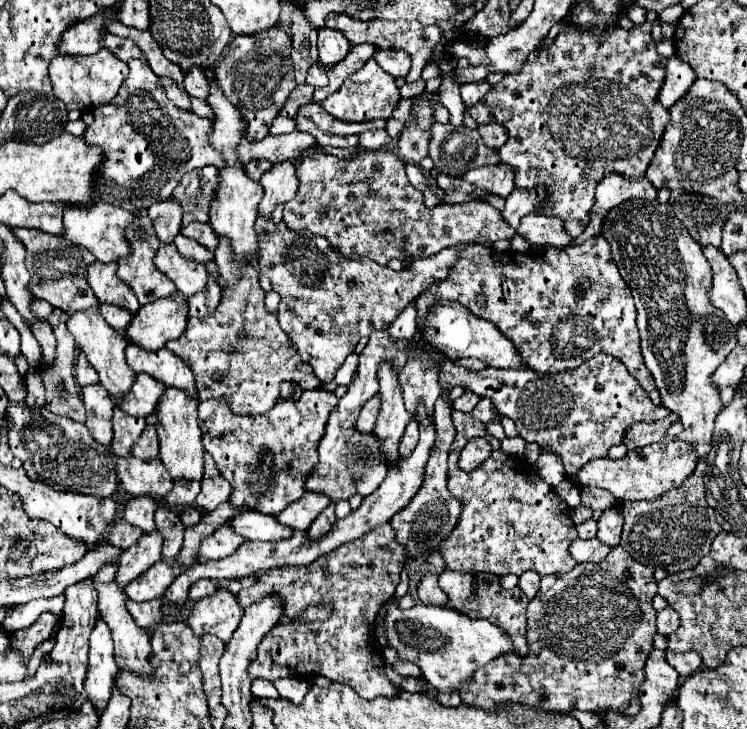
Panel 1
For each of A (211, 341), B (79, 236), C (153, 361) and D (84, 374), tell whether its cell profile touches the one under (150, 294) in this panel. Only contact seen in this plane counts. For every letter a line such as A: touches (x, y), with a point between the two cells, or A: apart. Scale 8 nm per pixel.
A: apart
B: touches (126, 240)
C: apart
D: apart

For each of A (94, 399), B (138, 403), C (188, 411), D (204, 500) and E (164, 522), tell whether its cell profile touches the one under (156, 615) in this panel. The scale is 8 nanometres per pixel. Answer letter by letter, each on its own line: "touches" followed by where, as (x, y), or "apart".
A: apart
B: apart
C: apart
D: apart
E: apart

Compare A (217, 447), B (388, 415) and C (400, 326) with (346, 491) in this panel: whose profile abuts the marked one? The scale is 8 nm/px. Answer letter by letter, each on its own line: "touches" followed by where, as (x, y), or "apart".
A: touches (318, 445)
B: touches (378, 370)
C: touches (396, 340)

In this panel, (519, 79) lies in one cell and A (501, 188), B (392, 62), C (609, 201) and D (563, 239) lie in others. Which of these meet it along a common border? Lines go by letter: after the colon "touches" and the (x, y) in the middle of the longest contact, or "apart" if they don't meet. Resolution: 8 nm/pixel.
A: touches (512, 169)
B: apart
C: touches (595, 189)
D: touches (563, 222)

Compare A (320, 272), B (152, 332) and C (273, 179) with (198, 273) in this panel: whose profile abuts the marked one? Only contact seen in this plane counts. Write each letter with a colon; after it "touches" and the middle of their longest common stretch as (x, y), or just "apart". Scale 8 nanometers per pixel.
A: apart
B: touches (183, 294)
C: apart

